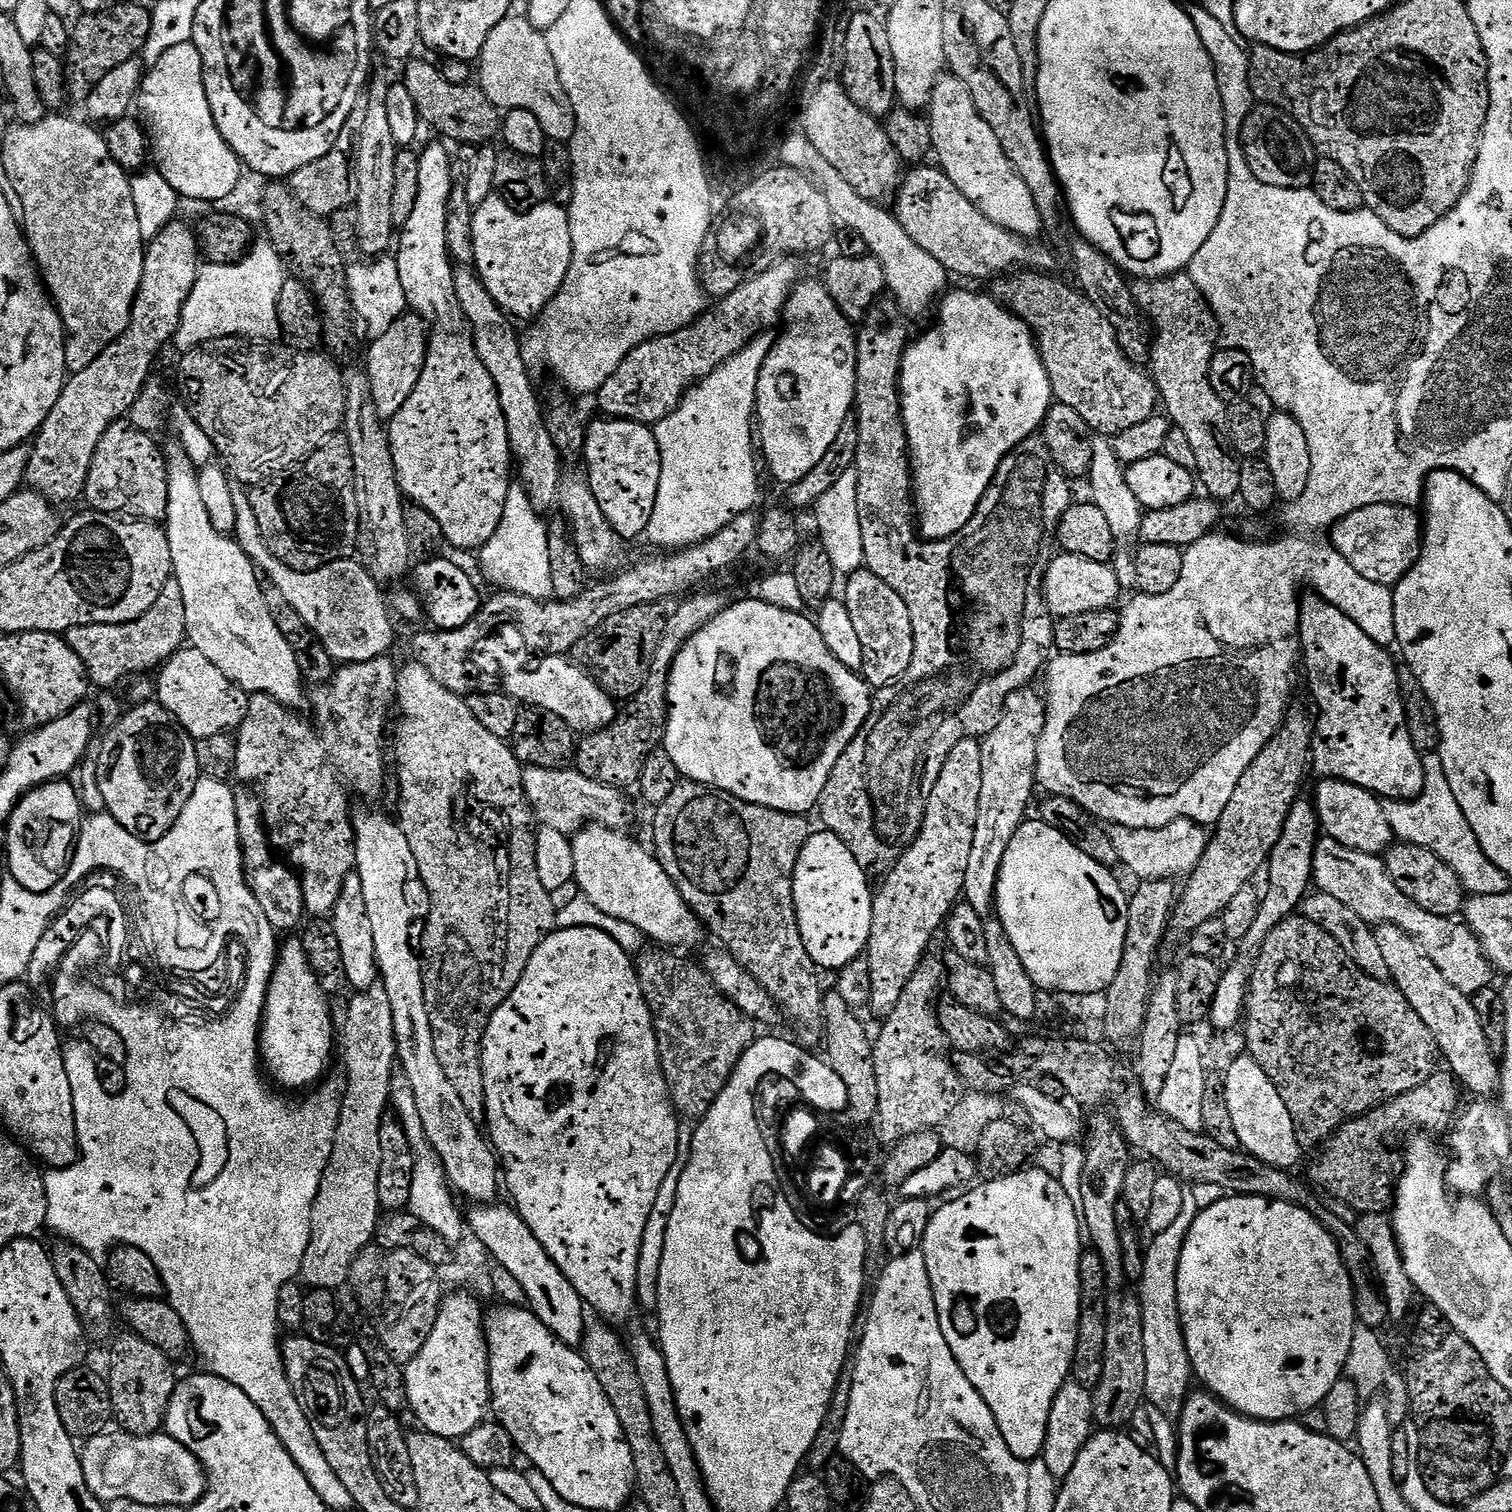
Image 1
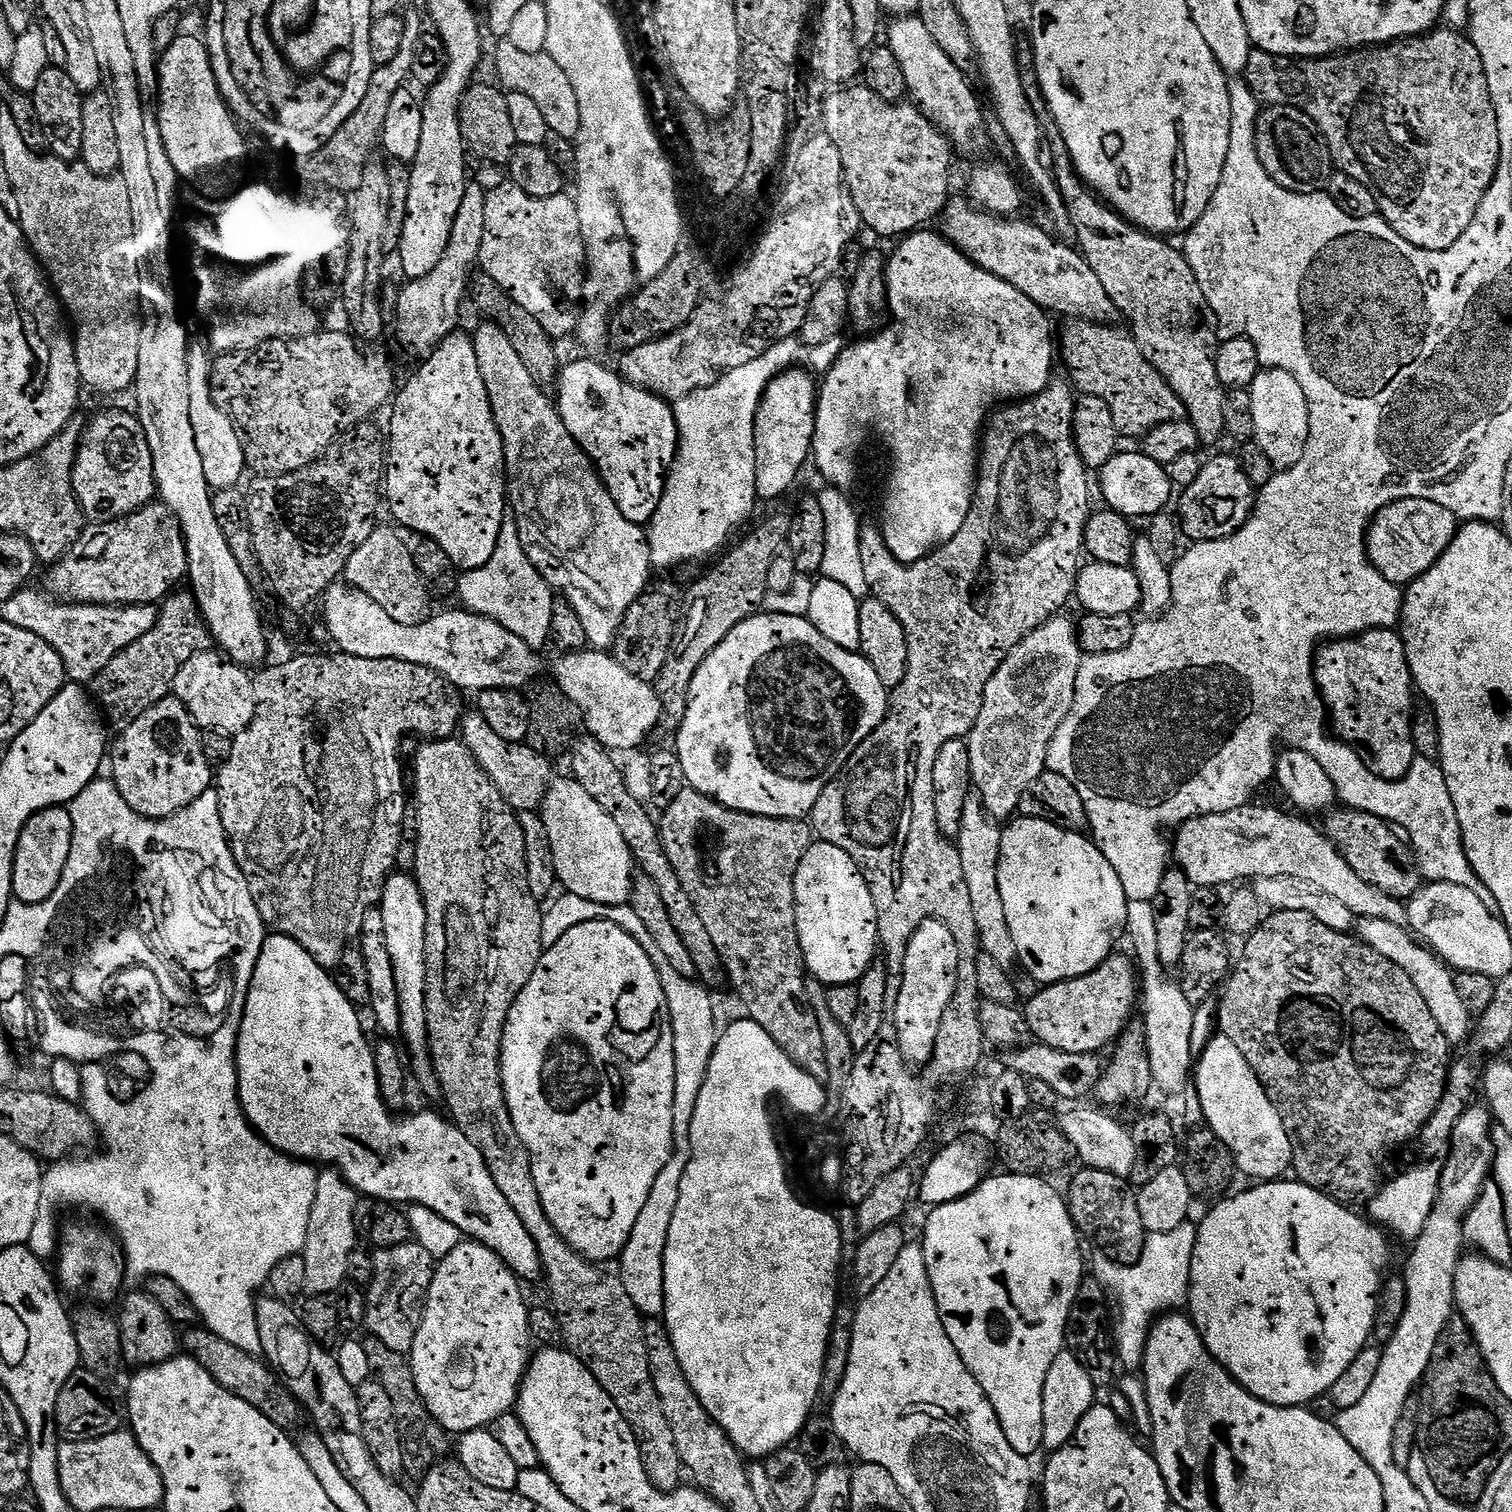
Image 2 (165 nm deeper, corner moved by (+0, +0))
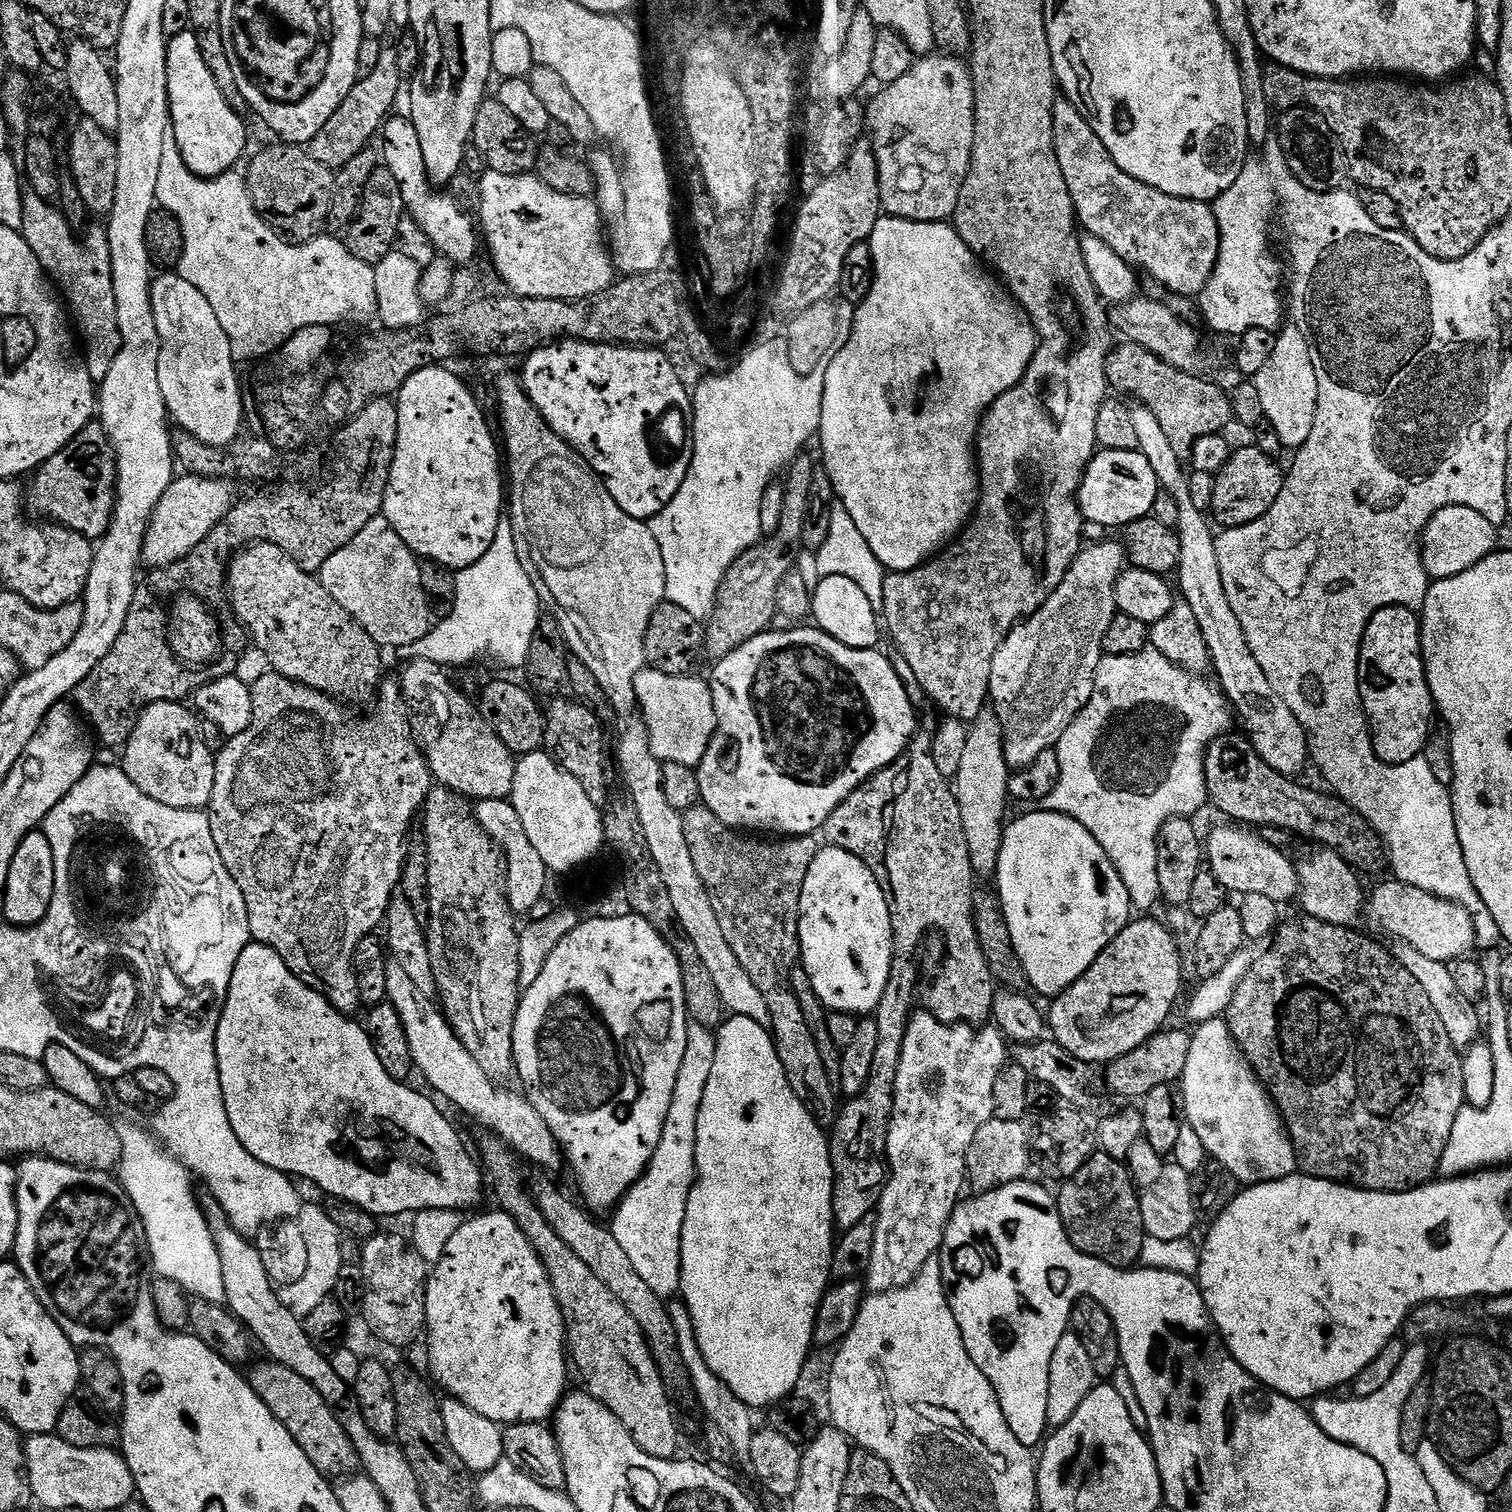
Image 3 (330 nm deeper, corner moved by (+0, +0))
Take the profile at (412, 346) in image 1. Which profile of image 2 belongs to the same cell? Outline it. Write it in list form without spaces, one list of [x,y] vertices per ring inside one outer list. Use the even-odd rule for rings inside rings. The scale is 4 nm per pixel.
[[[480,182],[465,183],[462,206],[454,214],[449,242],[442,258],[430,274],[417,280],[408,280],[396,297],[396,336],[412,356],[427,357],[438,347],[449,332],[457,331],[456,319],[460,316],[460,303],[465,303],[470,288],[470,275],[477,267],[482,250],[482,230],[486,228],[486,198],[488,192]]]

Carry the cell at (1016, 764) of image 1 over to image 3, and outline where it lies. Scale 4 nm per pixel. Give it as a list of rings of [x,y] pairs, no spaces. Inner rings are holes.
[[[1104,540],[1101,544],[1092,544],[1081,547],[1080,553],[1074,558],[1074,562],[1070,566],[1070,570],[1066,574],[1066,578],[1062,578],[1062,582],[1055,588],[1046,598],[1046,602],[1033,612],[1031,616],[1023,619],[1020,623],[1014,625],[1010,630],[1010,634],[1002,642],[1002,646],[998,646],[998,650],[994,654],[994,662],[990,666],[990,686],[988,687],[988,695],[990,697],[990,707],[996,713],[996,717],[1000,720],[1000,725],[1004,731],[1004,753],[1006,754],[1006,762],[1009,769],[1015,770],[1025,768],[1034,762],[1034,758],[1038,758],[1038,754],[1042,754],[1046,750],[1056,747],[1056,743],[1062,738],[1062,734],[1070,726],[1070,722],[1074,722],[1076,715],[1084,709],[1086,702],[1090,702],[1090,698],[1094,694],[1094,678],[1096,671],[1100,665],[1100,639],[1106,634],[1107,627],[1110,622],[1114,622],[1114,618],[1118,615],[1116,607],[1116,583],[1118,578],[1124,572],[1126,567],[1126,548],[1123,543],[1115,544],[1112,540]]]

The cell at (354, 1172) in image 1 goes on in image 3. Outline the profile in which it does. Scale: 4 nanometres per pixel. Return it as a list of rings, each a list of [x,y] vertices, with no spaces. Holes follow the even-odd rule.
[[[305,1203],[301,1207],[298,1223],[302,1226],[302,1234],[306,1238],[306,1251],[310,1258],[310,1266],[306,1269],[306,1278],[301,1278],[299,1282],[283,1285],[279,1289],[280,1301],[290,1314],[298,1317],[305,1317],[310,1314],[310,1310],[315,1310],[323,1300],[329,1299],[336,1288],[336,1283],[340,1280],[340,1271],[344,1268],[344,1248],[340,1245],[342,1233],[338,1226],[334,1226],[330,1214],[319,1203]]]

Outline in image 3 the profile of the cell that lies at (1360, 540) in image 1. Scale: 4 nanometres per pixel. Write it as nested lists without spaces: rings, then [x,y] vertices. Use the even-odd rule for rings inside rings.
[[[1466,506],[1444,507],[1430,520],[1421,536],[1421,556],[1429,579],[1433,581],[1445,580],[1477,565],[1482,558],[1497,549],[1496,532],[1498,532],[1497,527],[1489,522],[1488,516],[1479,514],[1478,510]]]

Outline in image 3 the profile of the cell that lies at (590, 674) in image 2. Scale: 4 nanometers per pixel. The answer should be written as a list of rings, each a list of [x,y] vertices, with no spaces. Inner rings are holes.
[[[646,666],[634,680],[634,690],[639,715],[643,716],[644,725],[648,728],[650,750],[654,750],[654,754],[661,762],[678,762],[681,766],[699,768],[708,749],[708,743],[712,741],[712,736],[716,733],[716,711],[711,683],[707,679],[699,680],[696,674],[671,676]]]

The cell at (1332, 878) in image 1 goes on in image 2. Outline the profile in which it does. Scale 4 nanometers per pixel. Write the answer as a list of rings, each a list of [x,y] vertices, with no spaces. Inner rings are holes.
[[[1245,806],[1209,816],[1193,816],[1175,829],[1174,864],[1186,874],[1193,886],[1220,890],[1225,887],[1223,884],[1236,886],[1262,878],[1306,878],[1306,882],[1340,899],[1351,910],[1353,917],[1407,925],[1407,907],[1364,882],[1317,825],[1315,828],[1299,820],[1304,819],[1299,815],[1287,816],[1276,808],[1252,807]]]

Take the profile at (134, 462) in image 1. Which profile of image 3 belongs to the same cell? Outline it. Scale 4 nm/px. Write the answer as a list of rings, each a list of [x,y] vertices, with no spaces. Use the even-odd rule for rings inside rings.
[[[87,424],[69,444],[58,450],[58,454],[41,464],[31,480],[30,504],[44,515],[41,517],[74,530],[93,542],[107,534],[116,494],[116,451],[108,443],[103,424]]]

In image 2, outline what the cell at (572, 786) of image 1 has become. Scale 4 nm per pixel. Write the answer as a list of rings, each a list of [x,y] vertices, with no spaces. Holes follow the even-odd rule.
[[[472,710],[469,716],[467,713],[463,717],[462,739],[465,746],[474,754],[480,769],[494,782],[499,793],[506,798],[507,804],[517,813],[535,812],[543,805],[544,795],[548,793],[548,785],[554,779],[553,761],[549,757],[529,748],[527,743],[515,744],[498,738],[498,734],[490,730],[486,718],[482,718],[476,710]]]

